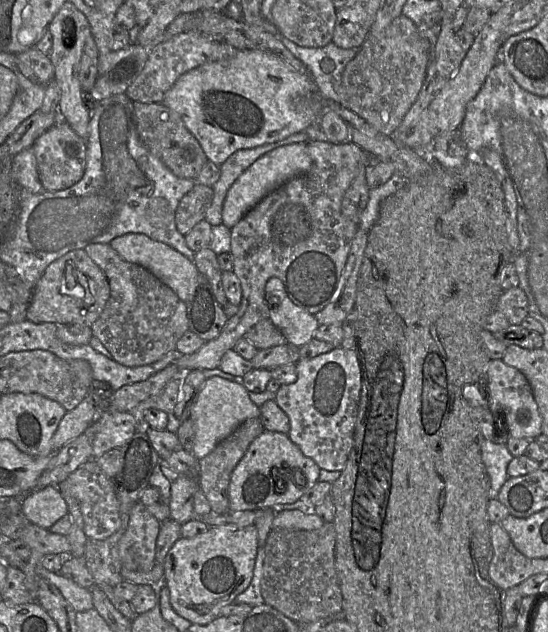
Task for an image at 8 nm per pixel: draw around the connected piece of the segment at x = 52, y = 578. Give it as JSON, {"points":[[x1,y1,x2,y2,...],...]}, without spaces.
{"points":[[42,566,38,567,37,574,41,579,56,586,76,612,94,608,90,589,83,588,61,574,50,572]]}

